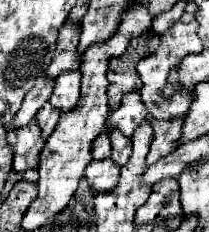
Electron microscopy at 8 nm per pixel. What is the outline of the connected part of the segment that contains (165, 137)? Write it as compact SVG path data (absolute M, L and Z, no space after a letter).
M186 116L172 118L172 120L150 120L154 126L154 142L148 152L148 164L154 164L156 158L162 158L166 154L172 154L178 146L176 142L180 140L180 126L184 124Z

